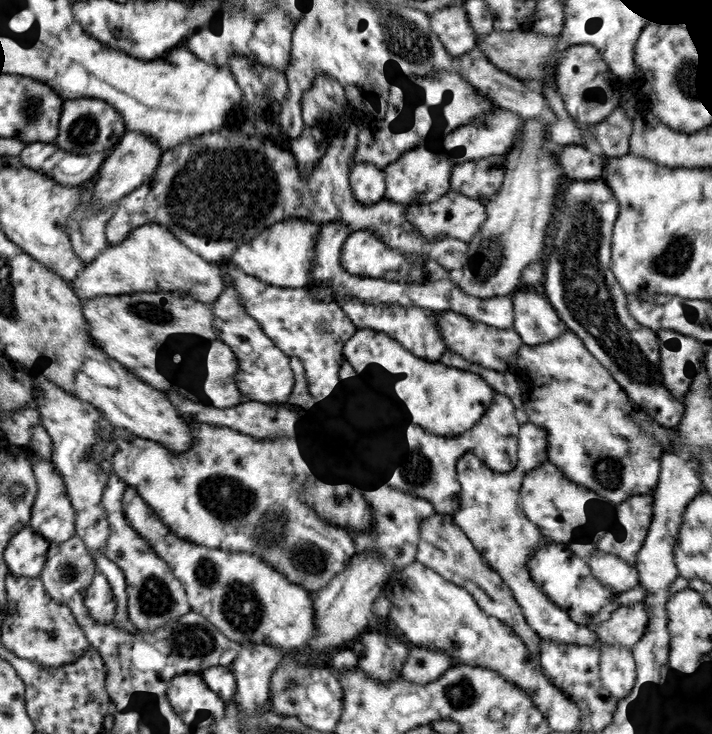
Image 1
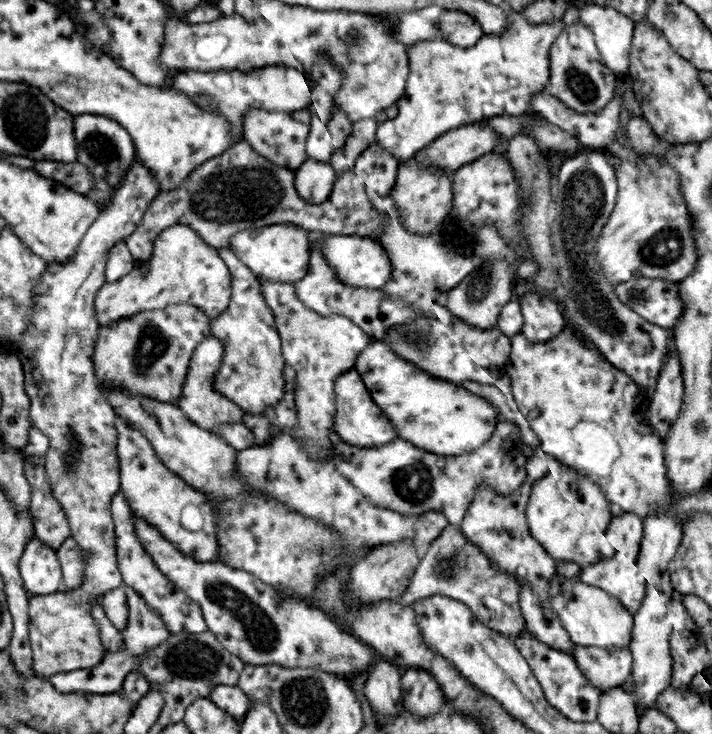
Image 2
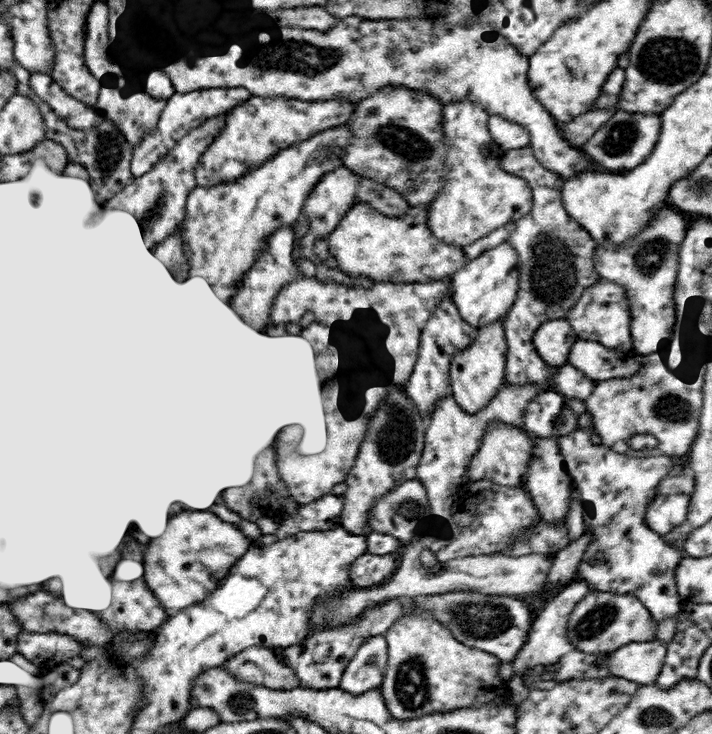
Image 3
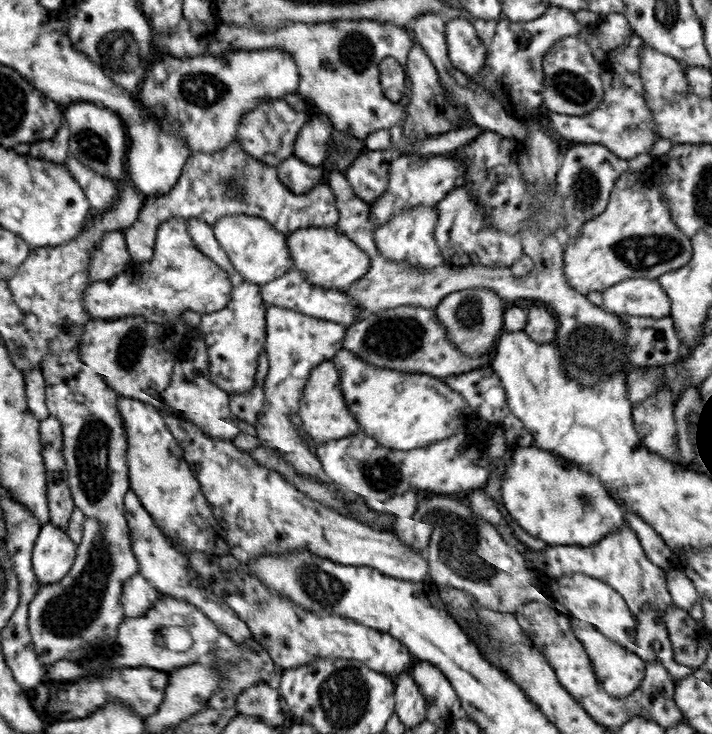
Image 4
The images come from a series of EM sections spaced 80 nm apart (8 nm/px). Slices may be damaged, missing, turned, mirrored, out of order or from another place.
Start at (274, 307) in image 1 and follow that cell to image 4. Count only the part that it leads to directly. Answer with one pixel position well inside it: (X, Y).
(297, 346)

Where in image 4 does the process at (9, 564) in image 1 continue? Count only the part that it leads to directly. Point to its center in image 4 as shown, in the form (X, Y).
(52, 555)

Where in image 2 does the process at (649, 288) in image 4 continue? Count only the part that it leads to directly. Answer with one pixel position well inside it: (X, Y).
(657, 301)

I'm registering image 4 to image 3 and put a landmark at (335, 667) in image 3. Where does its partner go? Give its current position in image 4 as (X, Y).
(649, 327)

